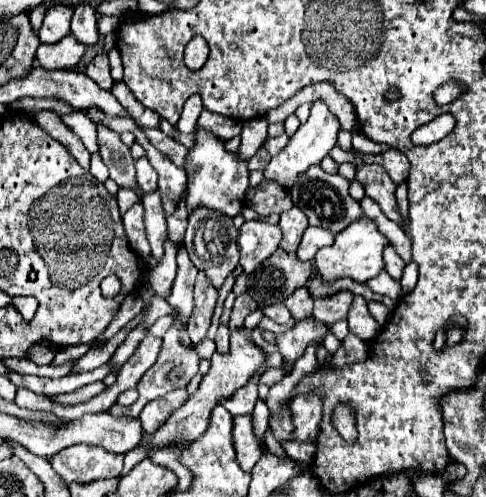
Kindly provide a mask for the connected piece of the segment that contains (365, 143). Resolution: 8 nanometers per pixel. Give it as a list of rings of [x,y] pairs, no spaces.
[[[352,132],[352,146],[360,153],[371,155],[380,154],[390,149],[388,145],[369,140],[362,132]]]

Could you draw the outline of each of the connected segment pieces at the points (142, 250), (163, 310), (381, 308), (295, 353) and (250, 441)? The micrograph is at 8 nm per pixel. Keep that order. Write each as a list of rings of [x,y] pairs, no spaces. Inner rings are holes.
[[[141,203],[133,205],[123,215],[123,225],[125,225],[125,233],[127,233],[127,239],[129,239],[131,249],[137,255],[151,255],[149,241],[145,237],[145,227],[143,227],[143,205]]]
[[[153,297],[151,307],[145,311],[145,321],[141,325],[147,330],[158,318],[165,315],[175,317],[175,309],[167,301],[163,301],[159,297]]]
[[[369,303],[369,311],[377,319],[379,325],[385,325],[387,319],[389,319],[389,315],[391,315],[391,311],[385,305],[381,305],[381,303]]]
[[[307,317],[307,319],[303,319],[303,321],[297,321],[293,329],[275,335],[275,345],[277,345],[279,353],[293,363],[293,361],[305,351],[305,347],[307,347],[313,339],[325,335],[327,331],[329,331],[329,329],[327,329],[325,323],[319,323],[317,319]]]
[[[251,415],[233,419],[233,447],[241,469],[249,473],[261,459],[259,443],[255,443],[255,435],[251,431]]]

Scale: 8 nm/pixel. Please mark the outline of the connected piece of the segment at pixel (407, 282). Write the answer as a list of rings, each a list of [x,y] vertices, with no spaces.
[[[411,261],[411,263],[405,267],[405,273],[403,273],[403,277],[401,277],[403,293],[405,293],[405,295],[411,293],[413,287],[415,287],[415,283],[417,283],[417,263]]]

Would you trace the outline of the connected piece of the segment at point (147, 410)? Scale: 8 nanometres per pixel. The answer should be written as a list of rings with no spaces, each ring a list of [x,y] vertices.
[[[175,389],[165,397],[153,399],[151,403],[147,403],[139,415],[144,432],[149,435],[155,433],[166,421],[167,415],[179,409],[179,405],[183,405],[187,397],[189,397],[187,389]]]

